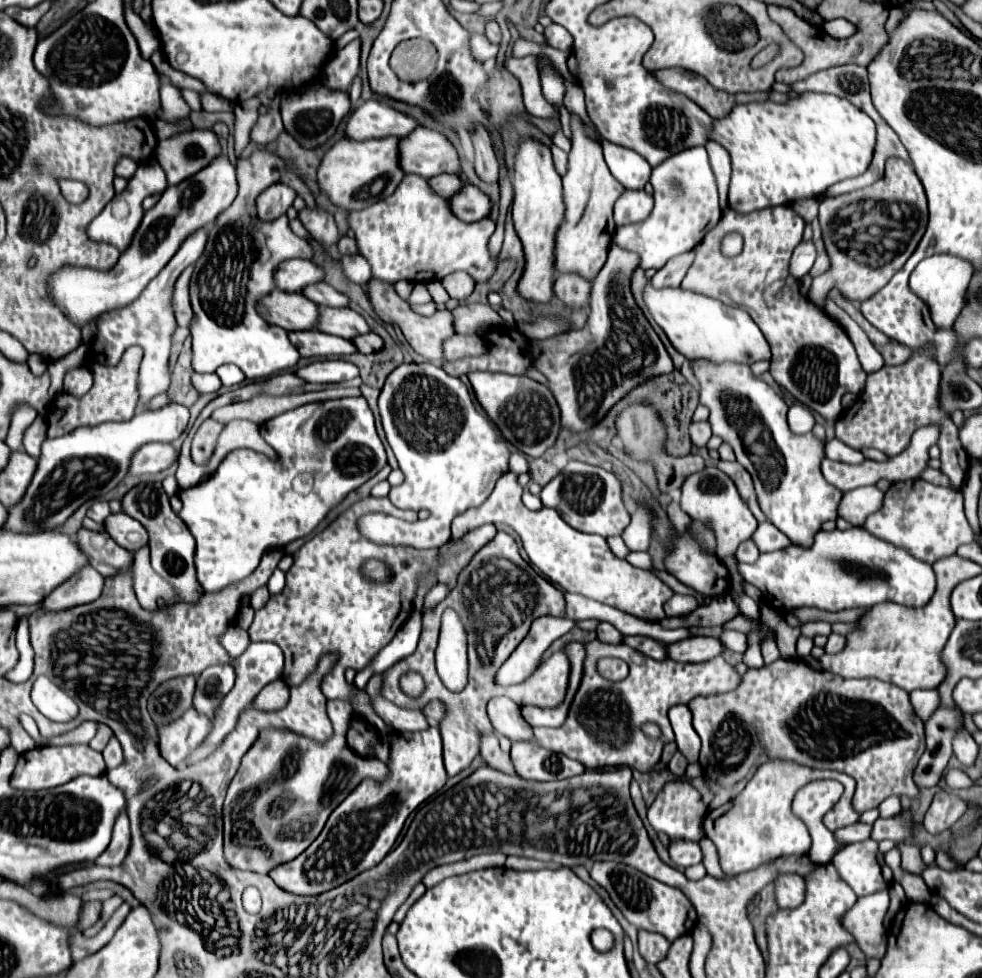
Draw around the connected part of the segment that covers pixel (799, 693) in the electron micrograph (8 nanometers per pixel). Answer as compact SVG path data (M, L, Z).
M775 660L769 666L747 670L735 690L715 696L697 696L687 706L693 712L693 728L701 738L705 780L715 794L733 794L735 784L747 784L757 766L775 758L849 774L857 782L853 800L857 812L877 808L887 796L915 798L919 792L913 782L913 770L925 752L924 723L913 714L909 694L889 682L875 678L847 680L831 672L815 672L801 660Z

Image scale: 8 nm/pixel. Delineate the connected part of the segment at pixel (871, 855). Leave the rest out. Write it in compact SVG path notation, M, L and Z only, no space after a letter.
M873 840L845 846L835 854L833 864L858 897L885 890L893 882L893 872Z

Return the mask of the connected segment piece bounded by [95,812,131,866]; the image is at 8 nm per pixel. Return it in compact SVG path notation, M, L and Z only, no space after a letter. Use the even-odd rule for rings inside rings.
M123 812L119 818L117 818L117 824L113 828L113 838L111 838L111 844L107 846L107 850L95 860L97 866L119 866L123 864L125 856L127 856L127 850L129 850L129 844L131 844L131 836L129 836L129 818L127 814Z

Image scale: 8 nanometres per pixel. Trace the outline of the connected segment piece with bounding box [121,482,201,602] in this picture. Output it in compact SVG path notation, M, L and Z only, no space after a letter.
M141 482L133 486L121 500L123 512L129 514L131 518L139 520L145 530L149 532L149 546L151 546L151 564L153 570L159 572L165 580L169 580L177 592L181 594L183 602L195 602L201 588L195 576L195 564L193 564L193 554L195 554L195 540L185 526L185 522L171 510L169 506L169 496L165 494L161 482Z

